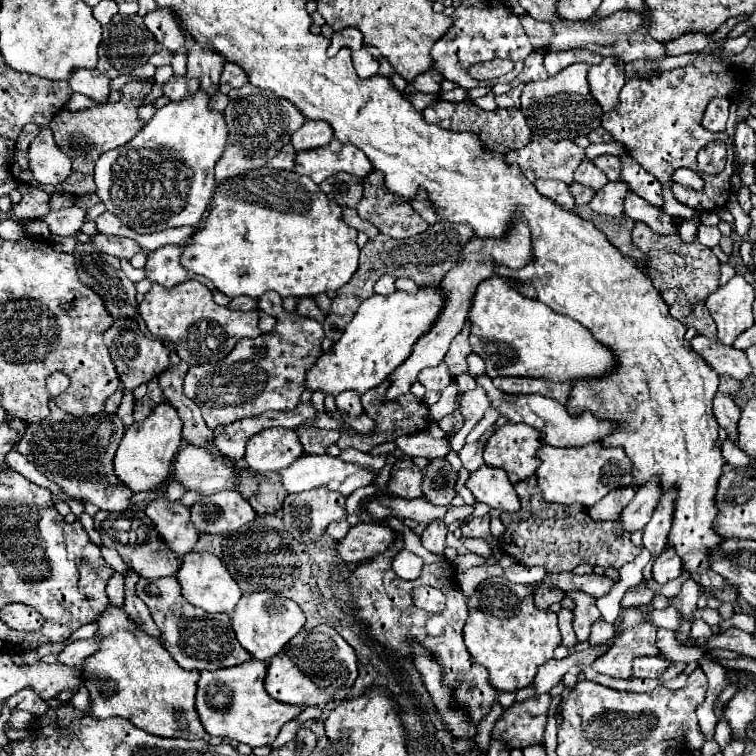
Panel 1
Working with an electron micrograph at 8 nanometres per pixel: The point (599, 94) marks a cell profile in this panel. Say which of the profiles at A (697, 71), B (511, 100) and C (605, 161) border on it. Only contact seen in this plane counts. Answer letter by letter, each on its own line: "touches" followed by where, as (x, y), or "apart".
A: touches (618, 98)
B: apart
C: apart

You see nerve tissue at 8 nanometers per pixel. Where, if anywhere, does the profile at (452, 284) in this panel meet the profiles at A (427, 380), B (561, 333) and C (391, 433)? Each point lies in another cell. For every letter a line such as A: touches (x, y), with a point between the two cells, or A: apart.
A: touches (426, 368)
B: touches (473, 296)
C: touches (392, 400)

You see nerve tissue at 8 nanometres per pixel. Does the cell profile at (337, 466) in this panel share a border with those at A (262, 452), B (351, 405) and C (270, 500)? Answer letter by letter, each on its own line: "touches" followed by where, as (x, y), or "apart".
A: touches (290, 464)
B: apart
C: touches (281, 483)

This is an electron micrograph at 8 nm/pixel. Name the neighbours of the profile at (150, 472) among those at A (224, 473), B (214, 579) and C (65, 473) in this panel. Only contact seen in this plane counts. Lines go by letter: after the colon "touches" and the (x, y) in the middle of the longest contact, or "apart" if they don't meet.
A: touches (172, 465)
B: apart
C: touches (113, 465)

